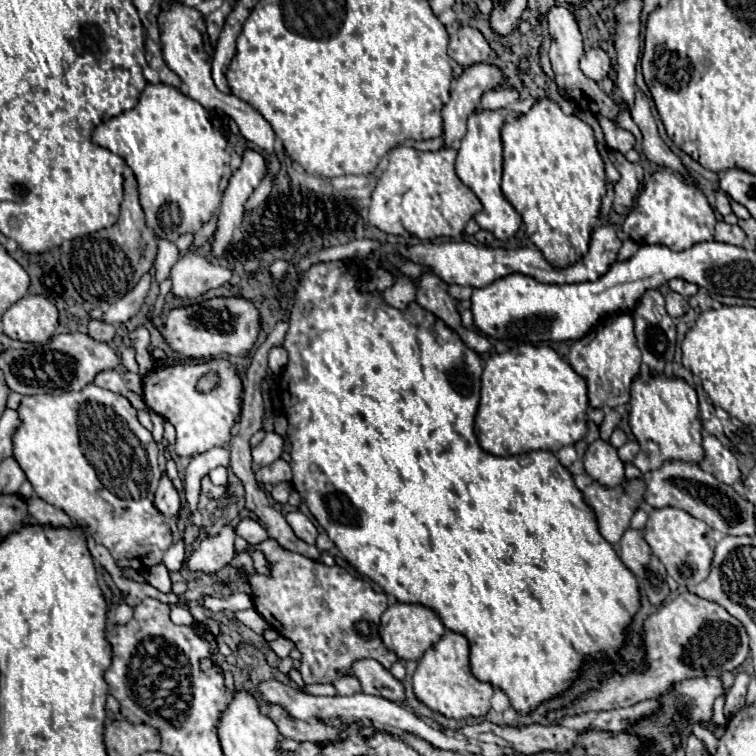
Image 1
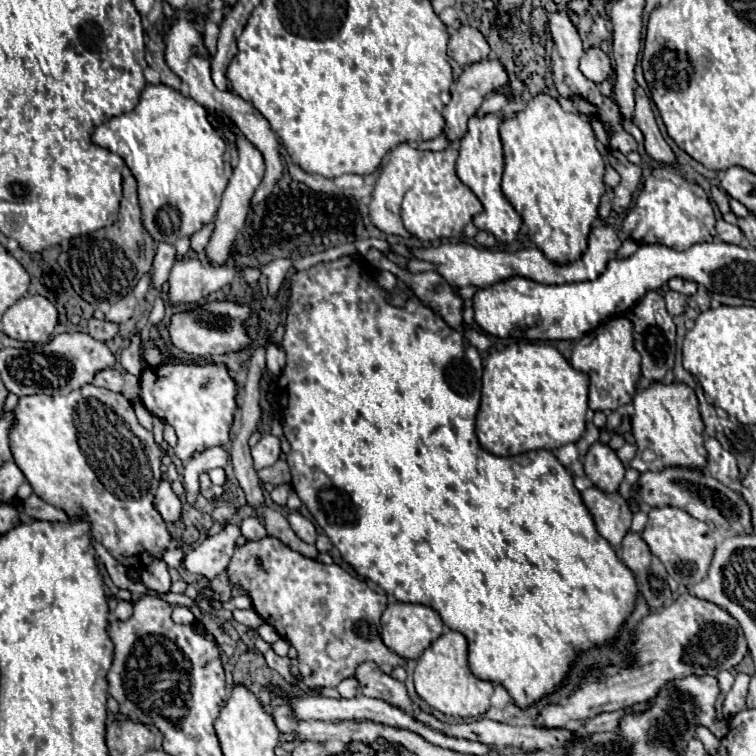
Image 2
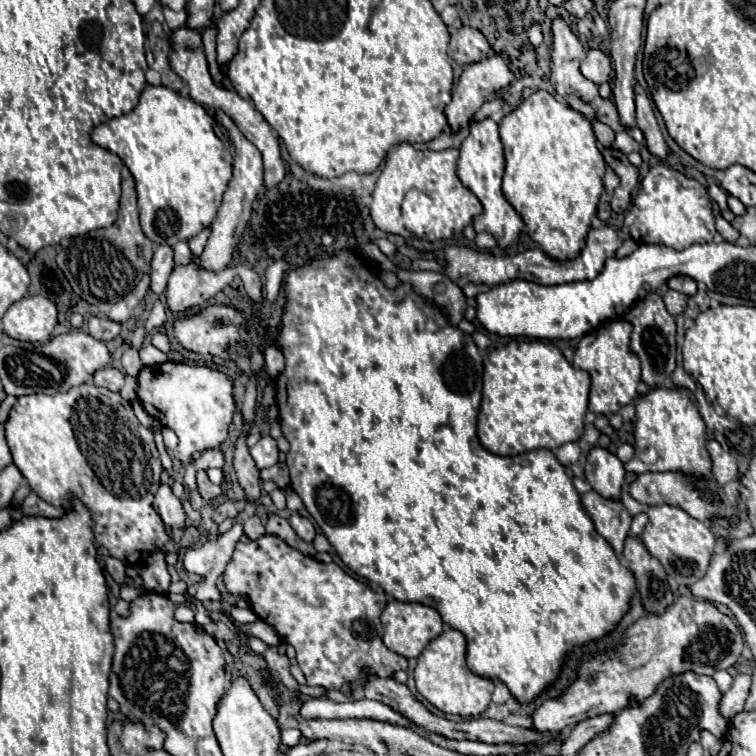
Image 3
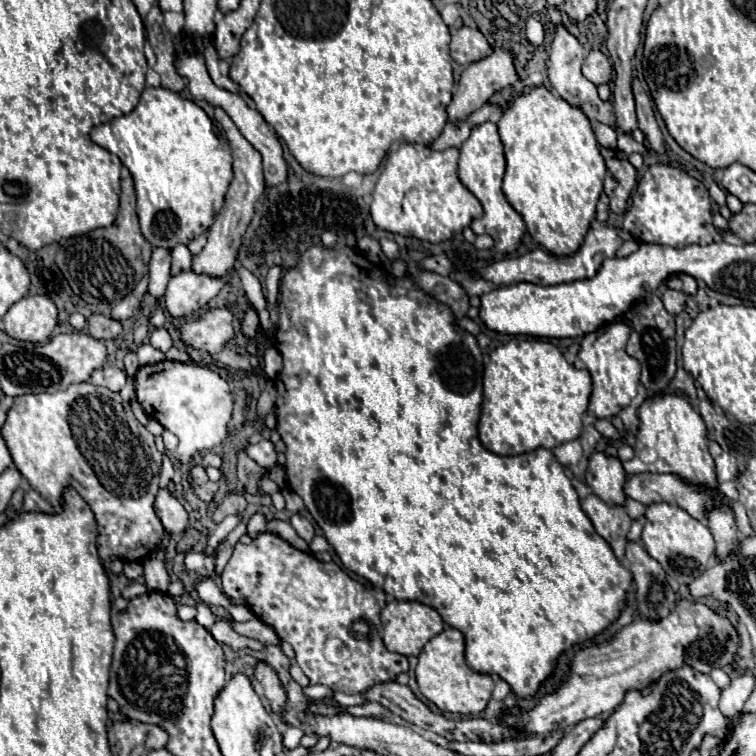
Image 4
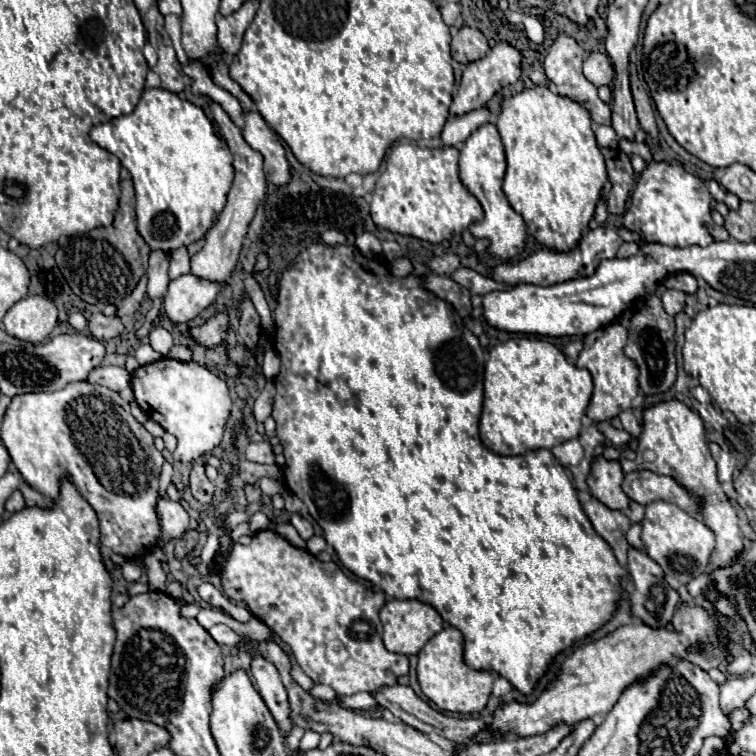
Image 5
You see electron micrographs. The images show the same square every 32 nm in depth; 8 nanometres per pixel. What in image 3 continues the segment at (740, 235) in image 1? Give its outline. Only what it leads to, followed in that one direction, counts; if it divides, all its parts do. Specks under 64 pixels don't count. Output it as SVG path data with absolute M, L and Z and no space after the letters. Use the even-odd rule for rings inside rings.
M721 215L715 216L715 227L716 230L718 230L718 234L720 234L724 240L728 240L728 242L736 242L736 240L740 238L738 230L736 230L732 224L728 224Z

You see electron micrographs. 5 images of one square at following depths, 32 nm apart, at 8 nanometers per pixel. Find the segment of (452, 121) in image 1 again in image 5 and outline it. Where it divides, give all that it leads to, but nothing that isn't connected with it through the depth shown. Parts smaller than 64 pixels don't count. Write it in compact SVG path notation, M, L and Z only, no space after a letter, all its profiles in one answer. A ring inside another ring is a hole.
M496 44L488 56L466 66L460 86L458 86L458 94L454 96L454 100L450 104L450 114L464 116L472 110L482 108L498 90L514 84L518 78L520 78L520 52L516 48L512 48L510 44Z

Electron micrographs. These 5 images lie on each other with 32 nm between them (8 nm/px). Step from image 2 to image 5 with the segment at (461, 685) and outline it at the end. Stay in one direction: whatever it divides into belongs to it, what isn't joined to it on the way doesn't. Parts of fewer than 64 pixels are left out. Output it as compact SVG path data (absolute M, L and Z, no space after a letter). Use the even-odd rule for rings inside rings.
M446 626L442 632L432 636L432 640L428 640L428 644L420 650L416 674L424 696L432 700L440 710L456 714L474 714L486 706L492 694L494 678L490 672L478 672L468 668L462 652L464 652L462 632L452 626Z

